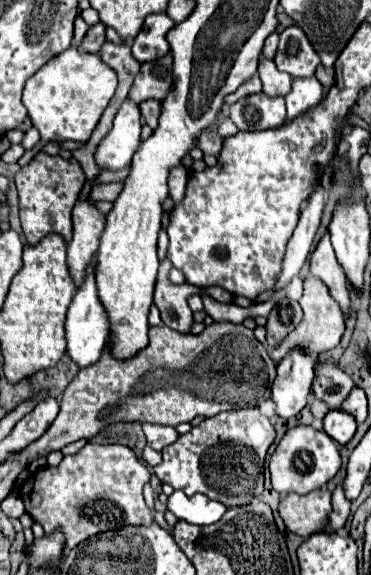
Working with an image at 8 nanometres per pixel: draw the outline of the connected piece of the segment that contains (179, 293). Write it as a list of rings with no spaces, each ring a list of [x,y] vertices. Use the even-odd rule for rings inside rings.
[[[170,260],[160,262],[160,272],[158,272],[156,290],[154,290],[154,302],[160,308],[162,322],[166,326],[170,326],[172,330],[178,330],[178,332],[190,332],[194,318],[192,318],[192,310],[186,300],[190,294],[200,294],[202,288],[192,286],[192,284],[180,284],[180,286],[172,284],[168,280],[170,268],[172,268]]]

